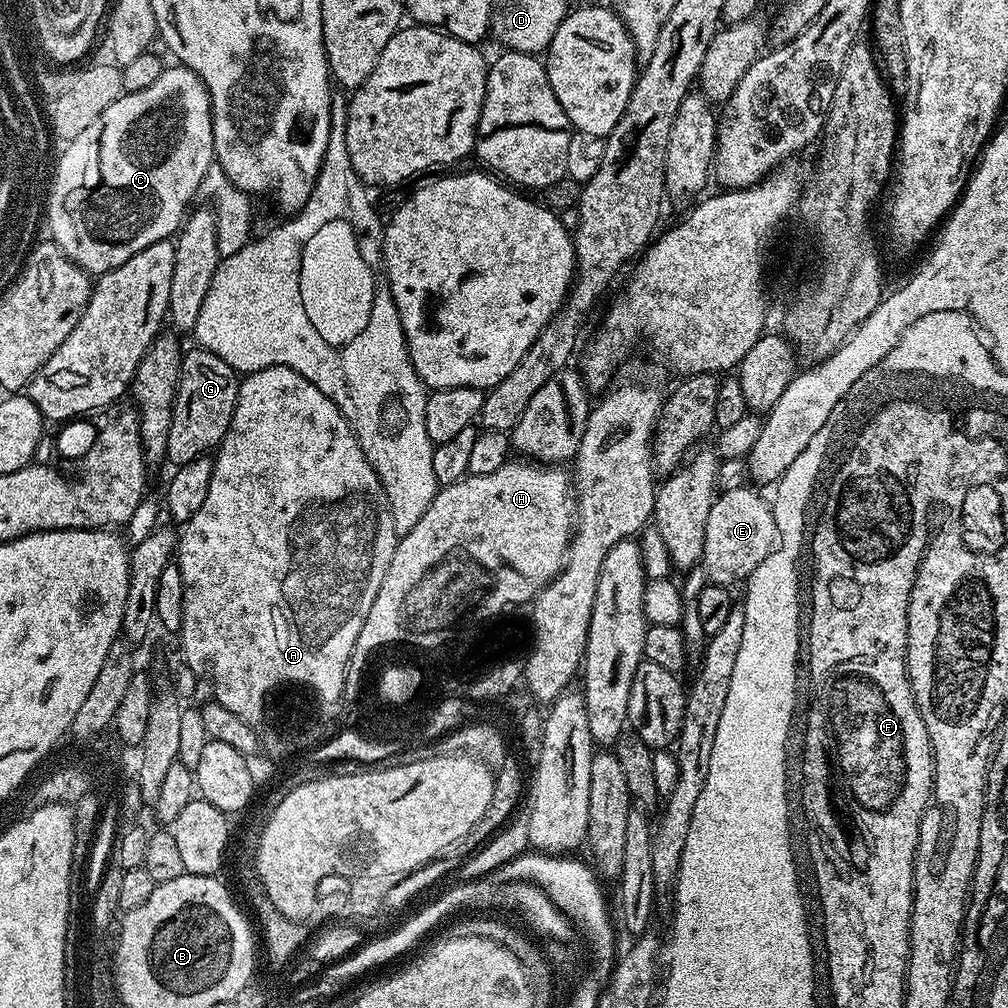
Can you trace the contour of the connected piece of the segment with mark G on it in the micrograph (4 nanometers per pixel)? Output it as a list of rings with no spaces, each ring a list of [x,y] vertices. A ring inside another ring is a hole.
[[[192,346],[192,349],[183,353],[170,422],[166,457],[168,464],[179,466],[194,462],[194,458],[207,456],[219,448],[234,418],[239,381],[239,375],[228,363],[205,348]]]

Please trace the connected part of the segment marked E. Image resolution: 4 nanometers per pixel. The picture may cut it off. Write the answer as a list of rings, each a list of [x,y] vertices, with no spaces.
[[[752,486],[720,492],[710,506],[710,518],[706,518],[706,542],[702,567],[714,584],[733,586],[747,581],[762,566],[778,543],[778,533],[772,505],[756,493]]]

